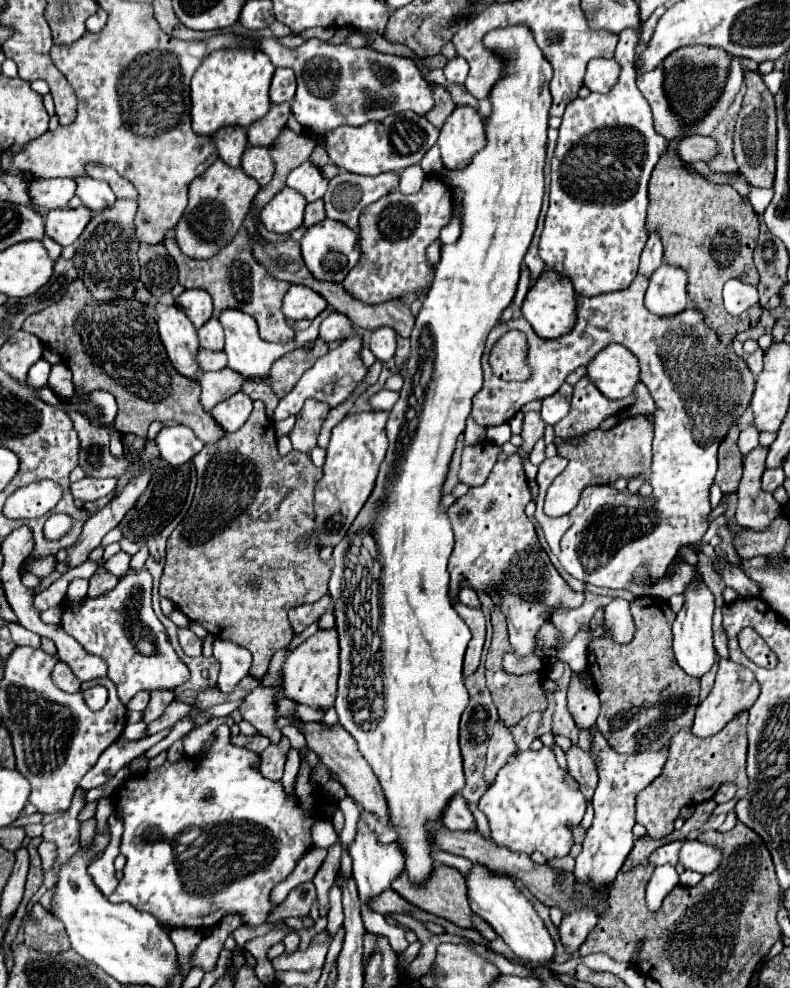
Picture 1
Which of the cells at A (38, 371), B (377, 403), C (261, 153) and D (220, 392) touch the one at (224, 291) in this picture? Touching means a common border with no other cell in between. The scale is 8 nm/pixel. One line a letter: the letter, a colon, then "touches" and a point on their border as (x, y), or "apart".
A: apart
B: apart
C: apart
D: apart

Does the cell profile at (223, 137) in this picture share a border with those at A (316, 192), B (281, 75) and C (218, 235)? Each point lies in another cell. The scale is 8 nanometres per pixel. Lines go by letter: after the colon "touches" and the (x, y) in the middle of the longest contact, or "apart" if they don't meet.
A: apart
B: apart
C: touches (228, 164)

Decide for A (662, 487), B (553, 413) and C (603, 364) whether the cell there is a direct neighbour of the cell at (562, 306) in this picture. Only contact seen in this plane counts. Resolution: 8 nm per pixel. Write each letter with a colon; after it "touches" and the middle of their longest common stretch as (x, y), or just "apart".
A: touches (557, 336)
B: apart
C: apart

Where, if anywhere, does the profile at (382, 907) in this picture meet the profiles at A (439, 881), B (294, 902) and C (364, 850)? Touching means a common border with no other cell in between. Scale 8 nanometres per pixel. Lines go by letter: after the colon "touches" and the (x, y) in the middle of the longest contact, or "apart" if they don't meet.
A: touches (400, 895)
B: apart
C: touches (378, 897)

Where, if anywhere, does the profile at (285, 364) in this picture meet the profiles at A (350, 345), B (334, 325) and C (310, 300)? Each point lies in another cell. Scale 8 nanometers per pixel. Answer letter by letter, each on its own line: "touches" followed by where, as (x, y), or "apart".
A: touches (302, 375)
B: touches (323, 340)
C: apart

